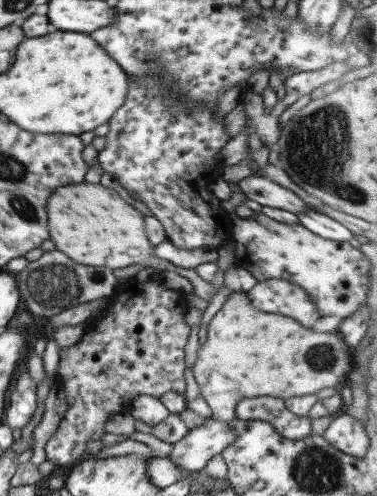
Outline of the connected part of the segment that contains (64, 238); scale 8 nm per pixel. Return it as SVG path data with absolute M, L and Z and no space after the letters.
M78 183L68 187L56 187L46 203L48 213L48 233L50 241L54 243L56 251L62 251L66 257L80 265L92 265L92 267L110 267L110 269L122 269L132 263L149 261L151 247L144 235L144 219L134 207L124 203L114 191L102 187L102 185L90 185L90 183Z

